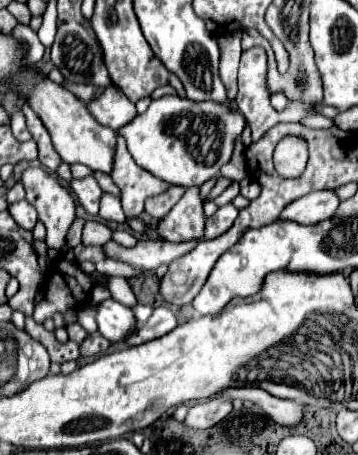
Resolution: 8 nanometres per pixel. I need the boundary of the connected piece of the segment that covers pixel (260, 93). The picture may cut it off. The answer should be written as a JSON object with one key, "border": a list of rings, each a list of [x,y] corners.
{"border":[[[263,49],[243,51],[239,65],[239,93],[237,93],[235,101],[237,101],[239,111],[245,115],[247,123],[251,123],[251,129],[253,129],[251,141],[253,143],[257,143],[267,129],[271,129],[273,125],[277,125],[281,121],[301,121],[307,115],[317,115],[321,111],[321,105],[309,105],[303,101],[289,101],[283,111],[277,111],[277,109],[273,109],[269,97],[271,95],[269,95],[269,87],[267,87],[267,55],[265,55],[265,51]]]}

